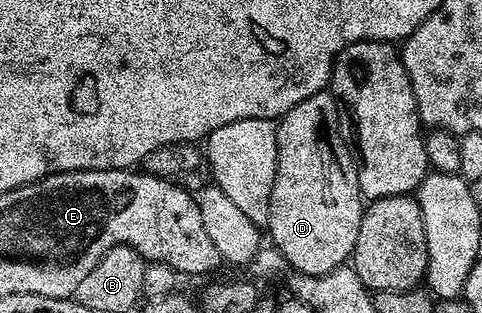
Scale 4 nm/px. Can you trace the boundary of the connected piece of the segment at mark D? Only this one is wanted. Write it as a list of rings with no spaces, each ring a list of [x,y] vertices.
[[[321,90],[285,112],[278,120],[275,132],[277,173],[273,181],[266,230],[271,231],[270,242],[286,257],[288,268],[303,275],[324,275],[344,266],[354,256],[357,229],[361,229],[365,200],[359,192],[356,156],[352,148],[350,151],[343,144],[343,135],[339,132],[339,111],[341,115],[341,107],[335,96]]]

